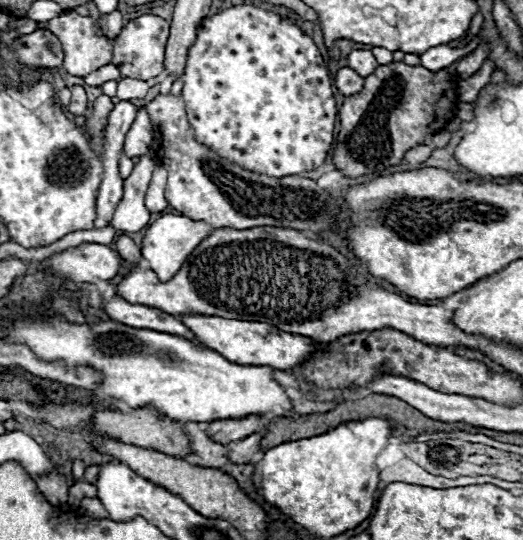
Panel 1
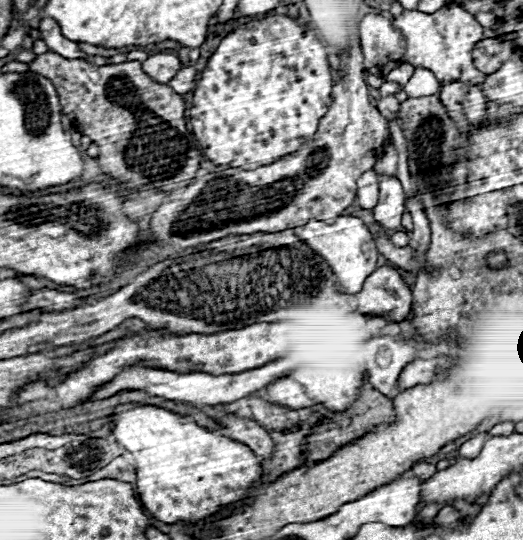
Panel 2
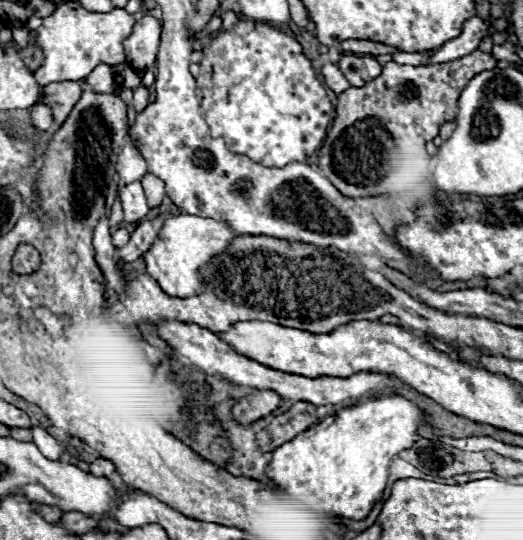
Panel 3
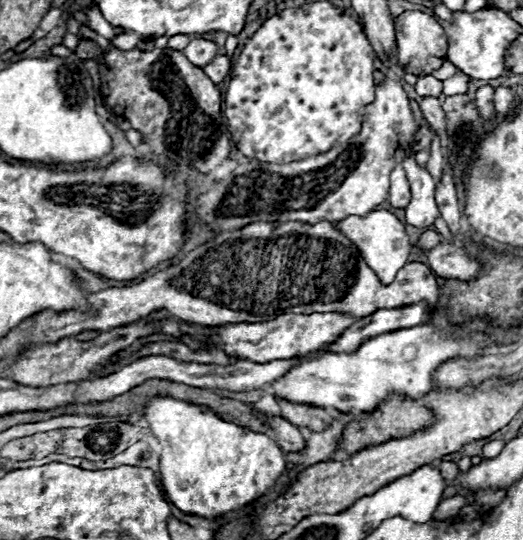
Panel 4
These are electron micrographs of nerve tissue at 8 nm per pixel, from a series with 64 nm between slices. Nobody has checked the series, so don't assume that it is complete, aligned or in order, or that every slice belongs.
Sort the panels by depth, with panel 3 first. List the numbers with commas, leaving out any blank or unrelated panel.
3, 2, 4, 1

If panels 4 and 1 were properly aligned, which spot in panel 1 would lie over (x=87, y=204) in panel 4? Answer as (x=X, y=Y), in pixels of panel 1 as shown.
(x=467, y=221)

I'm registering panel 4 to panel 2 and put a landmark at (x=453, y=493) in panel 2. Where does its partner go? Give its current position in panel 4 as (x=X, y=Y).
(x=473, y=493)

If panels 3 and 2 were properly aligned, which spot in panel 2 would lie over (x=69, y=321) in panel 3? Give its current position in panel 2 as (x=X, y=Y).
(x=453, y=321)

